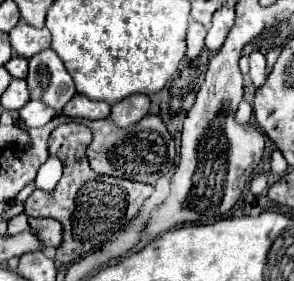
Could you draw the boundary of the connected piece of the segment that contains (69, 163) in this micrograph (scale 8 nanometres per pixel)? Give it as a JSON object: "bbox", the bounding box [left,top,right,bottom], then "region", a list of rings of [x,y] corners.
{"bbox":[25,123,153,265],"region":[[[81,123],[59,125],[49,137],[49,155],[63,163],[63,177],[53,193],[33,191],[25,201],[25,213],[33,217],[51,217],[63,225],[63,243],[57,249],[55,261],[61,265],[73,263],[113,237],[115,231],[129,225],[139,213],[143,201],[153,195],[153,185],[135,183],[117,177],[101,177],[91,171],[85,155],[85,147],[91,141],[91,131]]]}

